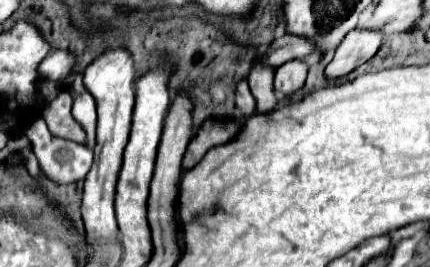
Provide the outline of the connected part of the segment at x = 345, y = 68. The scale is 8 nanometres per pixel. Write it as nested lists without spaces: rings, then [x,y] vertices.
[[[360,28],[352,30],[338,46],[332,62],[326,66],[326,78],[336,80],[350,74],[360,64],[370,60],[378,52],[380,44],[382,44],[380,32],[360,30]]]

